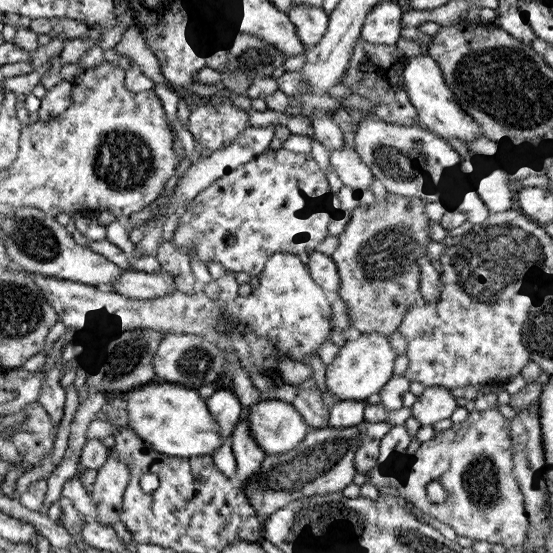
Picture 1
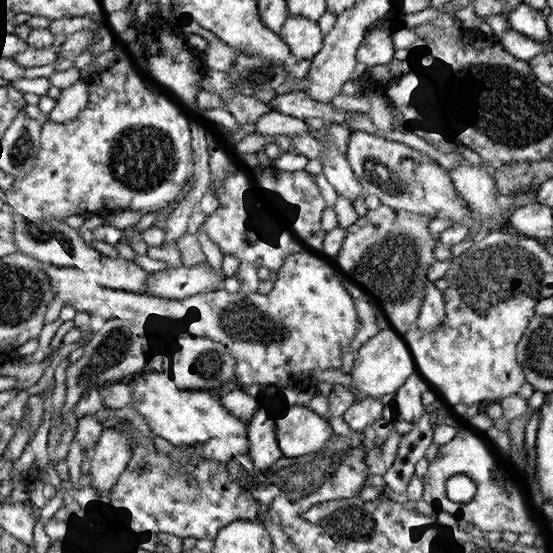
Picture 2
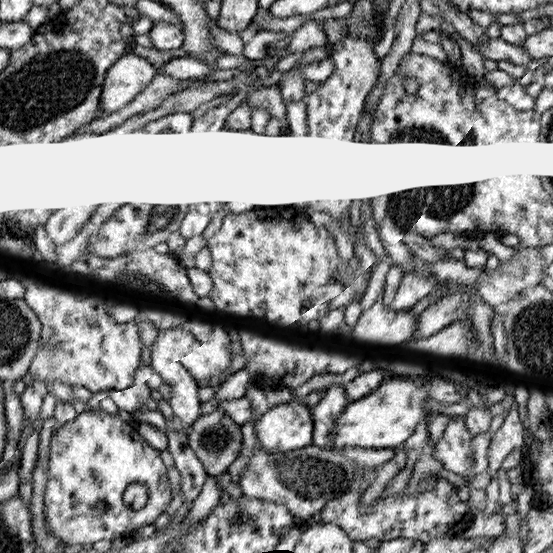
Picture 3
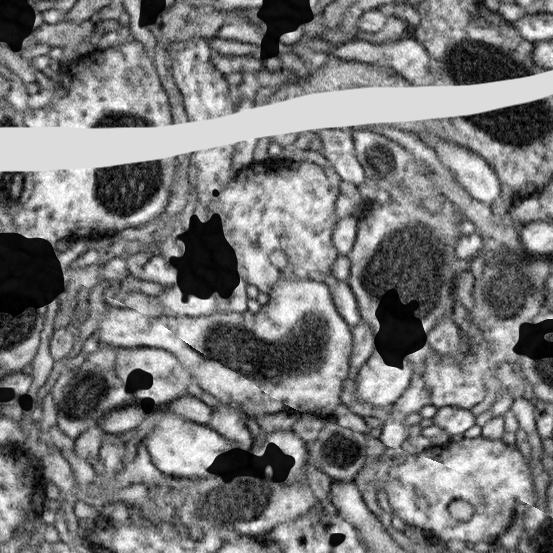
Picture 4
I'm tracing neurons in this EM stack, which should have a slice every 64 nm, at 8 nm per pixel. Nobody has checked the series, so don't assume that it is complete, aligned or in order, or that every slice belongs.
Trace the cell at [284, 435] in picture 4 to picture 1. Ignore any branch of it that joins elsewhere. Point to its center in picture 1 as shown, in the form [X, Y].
[277, 427]

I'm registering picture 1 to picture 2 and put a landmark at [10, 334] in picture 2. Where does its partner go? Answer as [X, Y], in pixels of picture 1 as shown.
[14, 348]

